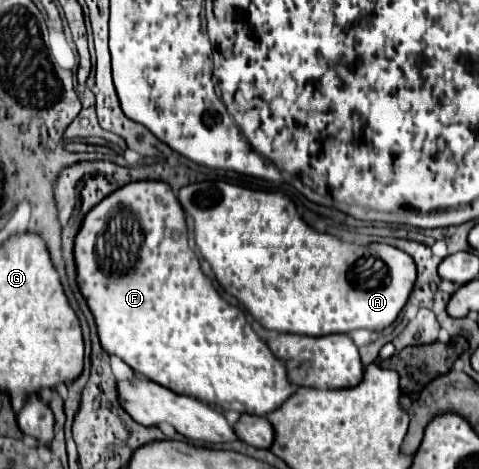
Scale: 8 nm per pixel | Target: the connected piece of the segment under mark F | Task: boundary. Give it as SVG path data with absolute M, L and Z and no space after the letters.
M135 181L135 183L129 183L129 185L123 185L113 195L99 201L85 215L85 221L81 223L81 229L77 231L77 237L75 237L75 243L73 243L73 255L75 255L75 269L77 269L77 285L79 285L79 291L89 305L89 311L93 313L103 349L107 353L119 355L141 377L151 379L151 381L155 381L155 383L159 383L159 385L163 385L163 387L167 387L175 393L189 395L189 397L195 397L195 399L201 399L201 401L207 401L207 403L213 403L213 405L221 405L223 409L233 409L237 413L249 413L249 415L267 415L267 413L275 411L289 395L295 393L297 387L287 381L283 361L273 359L273 353L269 351L269 347L257 337L257 333L247 323L245 313L239 307L233 307L227 301L223 301L219 297L217 289L213 287L213 281L207 275L203 275L203 271L199 267L199 259L189 249L185 211L181 209L177 195L171 191L171 187L167 183L163 183L163 181Z

